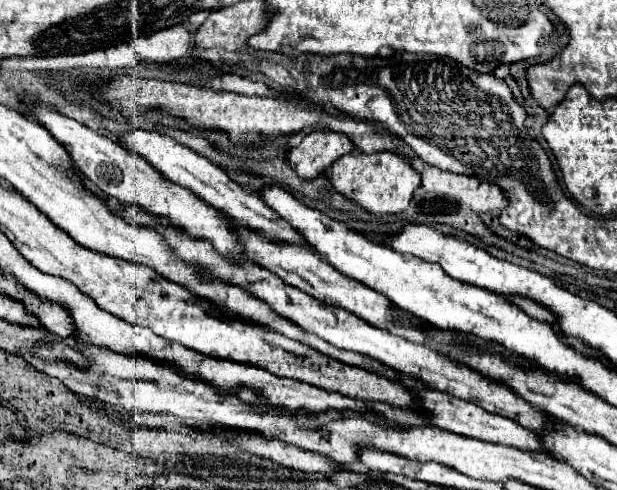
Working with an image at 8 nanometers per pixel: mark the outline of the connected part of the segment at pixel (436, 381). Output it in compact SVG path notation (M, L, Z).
M108 199L110 203L110 209L112 211L118 211L126 221L130 223L138 223L138 225L144 225L144 227L152 227L156 231L160 231L164 235L164 239L176 249L178 257L184 257L186 261L194 261L198 265L204 265L208 267L216 277L222 277L224 281L230 281L234 285L240 285L244 287L246 291L250 291L252 295L256 295L258 299L262 301L268 301L268 305L292 319L296 325L300 325L302 329L310 331L310 333L316 333L318 337L326 339L328 343L340 347L340 349L348 349L348 351L356 351L356 353L362 353L362 355L370 355L372 359L392 367L394 371L400 371L412 379L418 379L422 381L426 387L430 389L436 389L436 391L444 391L448 395L454 395L454 397L460 397L464 401L470 401L490 413L496 413L496 415L502 415L502 417L508 417L516 423L520 423L522 427L526 429L542 429L548 421L548 415L536 407L532 407L530 403L526 403L522 397L518 397L516 393L512 393L510 389L506 389L502 383L484 377L480 373L476 373L474 369L468 369L466 365L460 365L456 361L452 361L448 355L442 355L442 353L432 353L432 349L424 347L424 345L414 345L402 337L396 337L384 329L378 329L378 327L372 327L368 325L364 319L356 317L354 313L350 311L344 311L340 307L334 307L334 305L324 305L322 301L316 301L314 297L302 293L300 289L292 287L292 285L286 285L284 281L280 281L280 277L276 277L274 273L266 271L264 267L258 267L258 265L252 265L252 263L244 263L244 265L232 265L230 261L224 261L222 257L218 257L218 253L214 253L212 245L208 241L202 241L202 239L190 239L186 233L180 233L180 229L172 227L172 225L162 225L160 217L156 215L150 215L134 205L126 205L126 203L118 203L118 201L112 201Z

